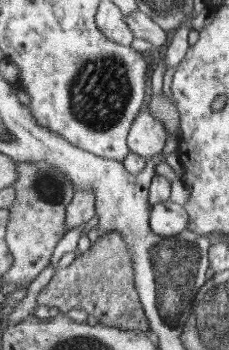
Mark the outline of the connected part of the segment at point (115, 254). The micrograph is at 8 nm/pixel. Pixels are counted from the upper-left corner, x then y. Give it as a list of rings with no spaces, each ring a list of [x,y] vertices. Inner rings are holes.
[[[114,231],[106,233],[93,243],[88,257],[84,257],[84,259],[90,259],[90,261],[100,259],[100,265],[96,265],[96,267],[106,265],[106,271],[102,271],[102,275],[96,275],[96,277],[92,277],[92,273],[82,277],[82,275],[78,275],[82,267],[76,267],[78,265],[76,259],[72,265],[67,268],[60,268],[53,274],[49,283],[38,293],[37,304],[40,306],[56,306],[60,308],[60,311],[67,314],[70,310],[76,310],[76,308],[83,309],[98,317],[99,324],[124,328],[124,330],[144,330],[144,332],[150,334],[146,309],[144,309],[144,305],[134,288],[131,257],[128,243],[120,233]],[[104,261],[114,261],[114,263],[104,263]]]

